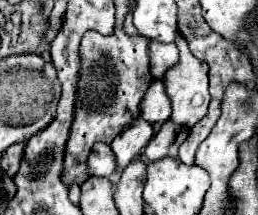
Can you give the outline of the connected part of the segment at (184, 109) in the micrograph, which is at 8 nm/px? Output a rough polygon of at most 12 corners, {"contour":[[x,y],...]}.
{"contour":[[179,35],[179,63],[163,75],[171,119],[193,127],[207,113],[207,63]]}

